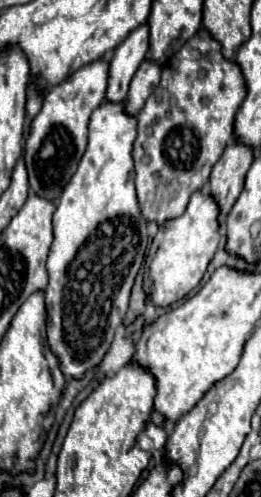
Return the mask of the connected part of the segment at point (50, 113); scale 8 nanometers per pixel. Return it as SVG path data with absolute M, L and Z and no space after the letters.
M106 58L94 60L76 72L72 72L64 82L52 86L44 96L42 110L32 120L30 136L26 140L26 166L30 176L30 190L38 196L58 200L64 186L78 168L78 162L88 144L88 122L94 108L98 108L106 98L108 88L108 68Z

